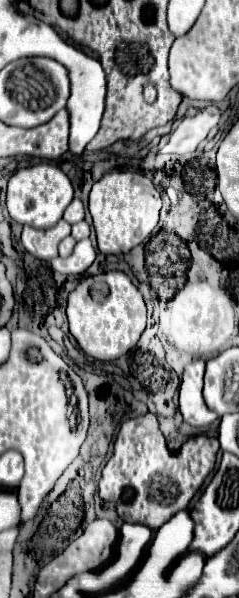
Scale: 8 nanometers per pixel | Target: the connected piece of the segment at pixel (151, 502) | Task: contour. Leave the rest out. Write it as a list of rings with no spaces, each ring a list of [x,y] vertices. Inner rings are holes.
[[[144,414],[130,418],[120,426],[114,442],[114,452],[102,470],[100,478],[100,498],[118,504],[118,516],[124,522],[138,522],[150,530],[158,530],[176,512],[186,510],[194,494],[202,488],[204,480],[216,466],[216,454],[220,444],[216,438],[198,434],[182,444],[178,452],[170,452],[166,440],[158,428],[156,414]],[[130,486],[136,496],[132,502],[122,502],[122,490]]]

